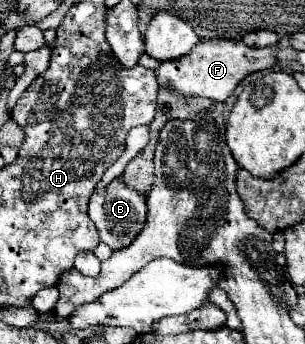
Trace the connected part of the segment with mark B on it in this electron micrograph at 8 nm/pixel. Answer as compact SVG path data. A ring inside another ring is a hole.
M120 177L110 181L104 191L94 191L88 201L88 215L92 223L96 225L100 241L106 243L114 251L128 247L138 237L138 233L142 231L146 223L146 213L148 213L146 195L130 189Z

